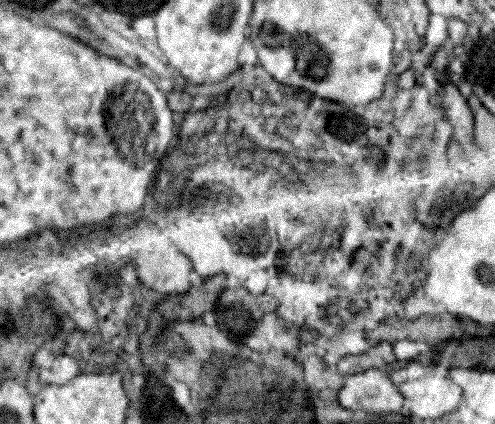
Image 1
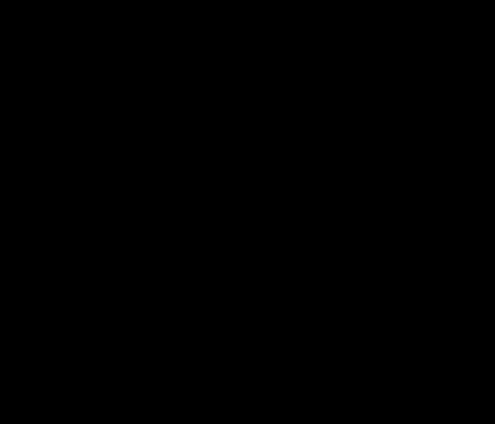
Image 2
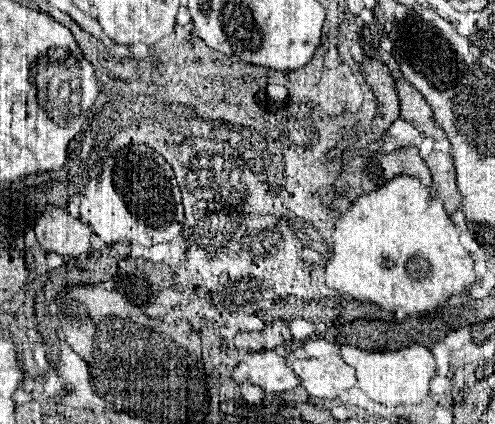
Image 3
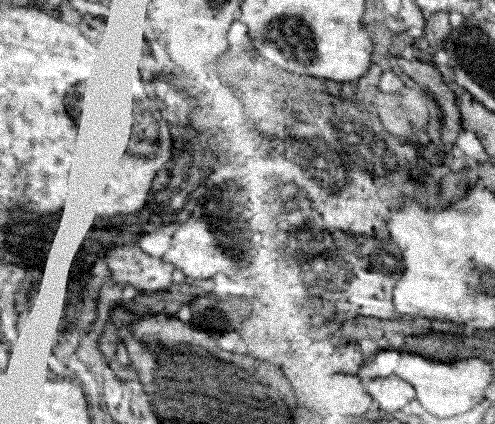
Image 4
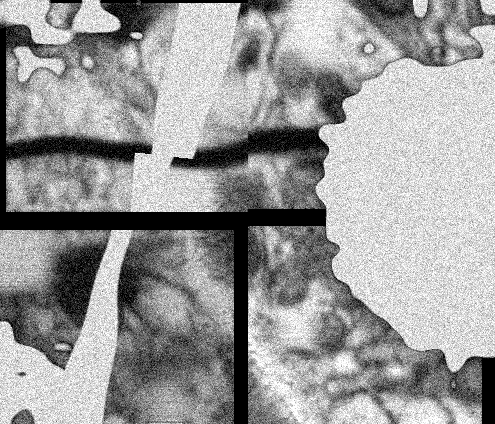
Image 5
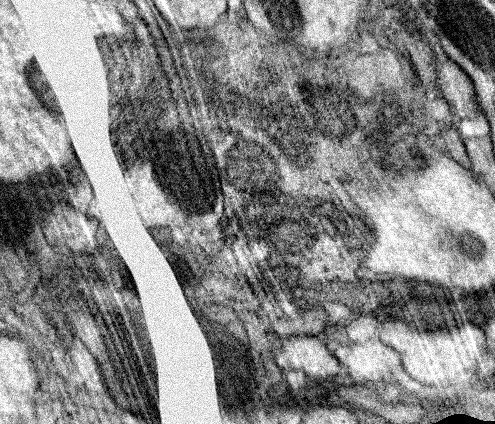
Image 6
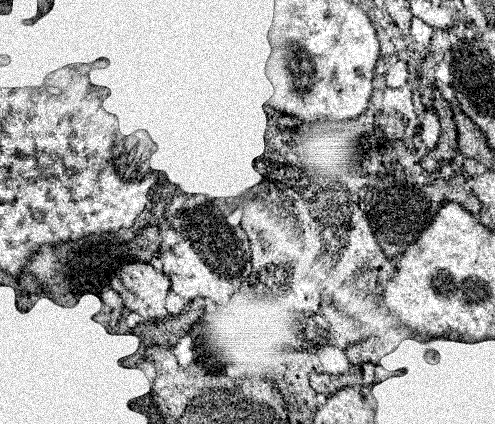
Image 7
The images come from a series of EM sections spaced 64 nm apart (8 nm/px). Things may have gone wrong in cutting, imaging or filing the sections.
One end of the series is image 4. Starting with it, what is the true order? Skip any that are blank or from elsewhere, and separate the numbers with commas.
4, 6, 3, 1, 5, 7

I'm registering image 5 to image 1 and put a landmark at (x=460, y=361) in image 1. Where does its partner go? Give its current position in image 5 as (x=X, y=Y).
(x=445, y=380)

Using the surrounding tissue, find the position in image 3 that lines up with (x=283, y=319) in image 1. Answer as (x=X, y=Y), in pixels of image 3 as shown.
(x=185, y=296)

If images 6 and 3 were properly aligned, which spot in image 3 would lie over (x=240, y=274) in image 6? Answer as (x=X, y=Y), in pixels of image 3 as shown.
(x=199, y=284)

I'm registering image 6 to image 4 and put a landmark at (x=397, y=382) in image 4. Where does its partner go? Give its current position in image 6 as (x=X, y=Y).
(x=372, y=345)

